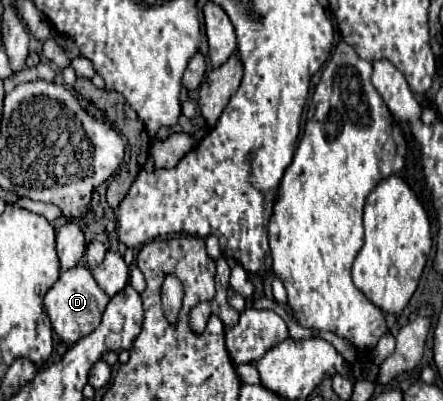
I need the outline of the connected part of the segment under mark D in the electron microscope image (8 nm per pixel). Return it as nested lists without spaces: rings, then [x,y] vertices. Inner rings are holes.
[[[82,265],[62,271],[60,279],[54,283],[54,287],[44,297],[44,305],[46,305],[48,317],[52,321],[52,327],[64,343],[76,343],[82,337],[86,337],[88,333],[92,333],[100,325],[104,307],[108,303],[110,303],[110,297],[98,287],[90,269],[82,267]]]

